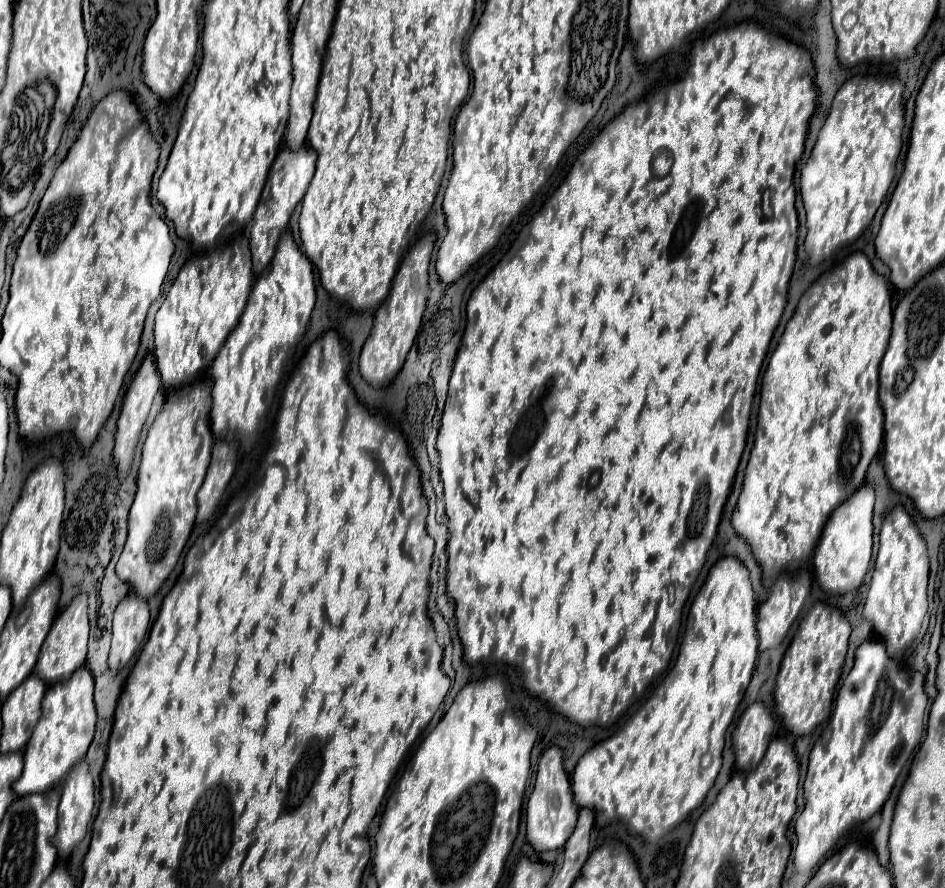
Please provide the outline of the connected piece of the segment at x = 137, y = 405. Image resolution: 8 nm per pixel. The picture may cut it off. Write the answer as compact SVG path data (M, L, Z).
M149 354L141 368L137 370L137 374L133 376L127 392L125 392L125 398L123 398L123 406L121 406L121 416L117 420L117 436L115 436L115 448L113 448L113 456L117 458L117 466L121 470L121 474L125 476L129 466L131 466L131 460L133 460L133 452L135 452L135 446L137 446L137 440L139 440L139 434L141 434L141 428L145 424L145 418L151 410L151 404L153 404L153 398L155 394L161 390L161 380L159 380L159 374L157 374L157 368L155 368L155 358L153 354Z

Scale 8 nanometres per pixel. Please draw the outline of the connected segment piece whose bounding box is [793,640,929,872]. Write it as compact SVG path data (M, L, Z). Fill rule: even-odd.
M867 640L863 642L855 652L855 666L849 672L849 676L843 680L841 690L835 698L835 708L829 716L829 724L821 738L815 742L811 754L809 754L809 770L803 784L805 790L805 810L795 822L795 834L797 834L797 848L793 852L795 856L795 870L797 872L811 872L817 862L833 848L833 844L855 824L871 818L875 812L881 810L885 804L901 768L913 754L915 746L921 740L923 734L923 714L927 708L927 694L925 694L925 706L895 706L895 708L871 708L873 694L877 688L877 682L881 674L885 672L889 662L889 656L885 654L885 644L879 640Z

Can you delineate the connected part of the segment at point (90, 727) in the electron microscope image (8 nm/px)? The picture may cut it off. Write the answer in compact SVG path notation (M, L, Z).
M87 666L77 668L69 680L55 682L49 686L43 698L43 716L35 726L27 748L25 748L25 768L21 778L13 784L15 796L27 796L33 792L47 792L67 776L71 766L85 758L87 748L95 732L95 704L93 704L93 676Z

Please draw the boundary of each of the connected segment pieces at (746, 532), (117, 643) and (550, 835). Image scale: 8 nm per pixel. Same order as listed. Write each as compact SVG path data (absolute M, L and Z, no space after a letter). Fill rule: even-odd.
M855 252L829 272L821 274L807 288L769 358L761 380L755 446L733 514L733 528L749 542L755 560L763 568L765 586L771 586L785 566L811 560L819 534L831 512L865 484L867 466L883 442L883 410L877 398L877 378L881 358L889 344L889 334L891 298L887 282L873 270L865 254ZM853 434L859 436L861 458L849 478L839 478L839 454L843 444L853 440Z
M131 590L119 602L113 616L113 640L109 652L111 670L117 672L131 660L141 640L145 638L147 626L149 626L149 606L143 598L135 596L135 592Z
M553 746L553 748L545 750L539 760L535 786L533 786L533 792L527 802L527 840L529 840L529 844L537 852L563 848L563 844L575 830L577 812L579 812L579 808L573 802L571 784L563 770L563 750L559 746Z

